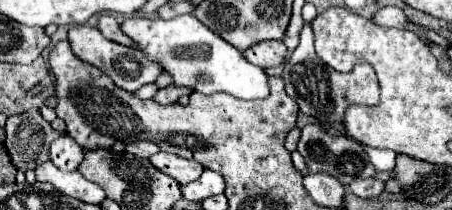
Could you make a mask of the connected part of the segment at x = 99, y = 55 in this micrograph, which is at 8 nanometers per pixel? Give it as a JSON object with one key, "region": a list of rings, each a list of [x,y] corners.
{"region":[[[73,26],[69,30],[69,44],[73,48],[73,52],[83,60],[89,62],[93,66],[97,66],[101,72],[105,72],[119,88],[125,88],[129,92],[139,90],[141,86],[155,82],[157,76],[163,72],[161,64],[155,60],[149,60],[141,50],[117,44],[107,40],[97,28],[89,28],[89,26]]]}

